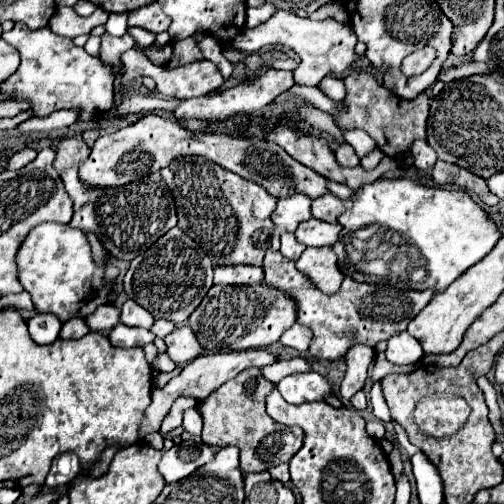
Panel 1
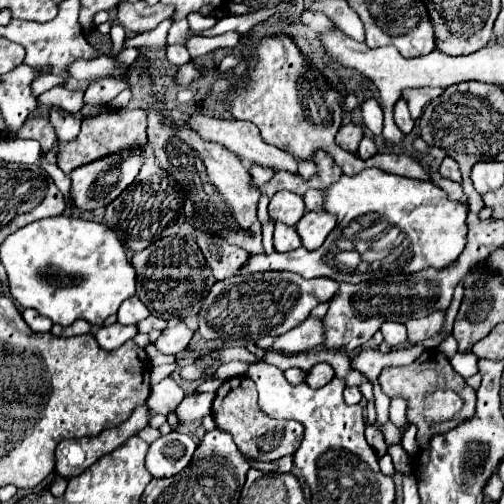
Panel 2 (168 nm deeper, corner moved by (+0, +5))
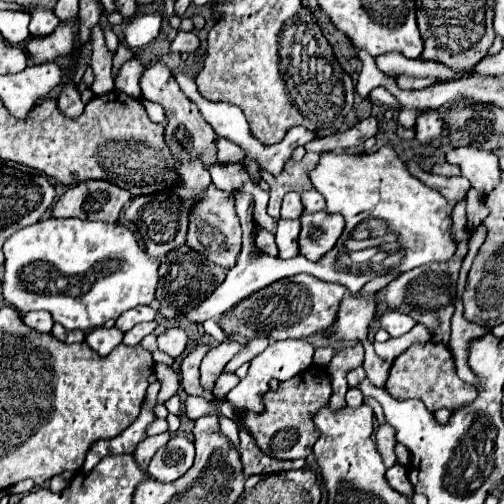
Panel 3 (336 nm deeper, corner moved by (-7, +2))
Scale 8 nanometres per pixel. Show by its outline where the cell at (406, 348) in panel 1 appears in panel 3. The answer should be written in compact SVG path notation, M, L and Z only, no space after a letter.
M384 312L380 316L380 326L394 338L410 332L414 324L416 322L408 314L402 314L402 312Z

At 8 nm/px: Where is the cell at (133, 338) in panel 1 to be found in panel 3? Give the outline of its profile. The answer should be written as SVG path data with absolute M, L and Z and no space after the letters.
M96 328L86 336L86 344L94 352L98 352L100 356L106 356L122 342L122 336L124 336L124 332L120 332L116 328L110 328L110 330L108 328Z

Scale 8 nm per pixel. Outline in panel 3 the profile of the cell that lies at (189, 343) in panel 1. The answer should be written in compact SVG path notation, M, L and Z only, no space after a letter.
M168 328L158 336L158 350L166 352L172 358L178 358L186 348L186 332L182 328Z

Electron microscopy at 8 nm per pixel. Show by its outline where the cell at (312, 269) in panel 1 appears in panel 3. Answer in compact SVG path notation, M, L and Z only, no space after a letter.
M296 274L292 278L278 280L264 290L252 294L250 298L236 304L230 312L230 316L224 316L224 320L218 320L222 330L228 330L228 334L240 334L246 338L254 336L266 336L274 340L286 340L286 338L308 338L316 332L326 332L334 326L340 300L344 298L346 288L332 282L322 282L308 274Z

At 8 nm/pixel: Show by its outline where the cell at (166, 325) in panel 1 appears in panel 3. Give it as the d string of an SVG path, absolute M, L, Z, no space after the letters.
M154 320L134 326L132 330L128 330L128 332L124 334L124 344L126 344L126 346L136 346L136 344L138 344L144 336L148 336L156 326L158 326L158 322L154 322Z

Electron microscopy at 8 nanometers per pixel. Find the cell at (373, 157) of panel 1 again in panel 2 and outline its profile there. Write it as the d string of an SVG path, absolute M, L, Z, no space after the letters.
M363 137L361 145L359 145L359 155L361 155L363 159L369 159L369 157L373 157L373 155L377 155L377 153L379 153L379 147L377 147L375 139L373 139L373 137Z

